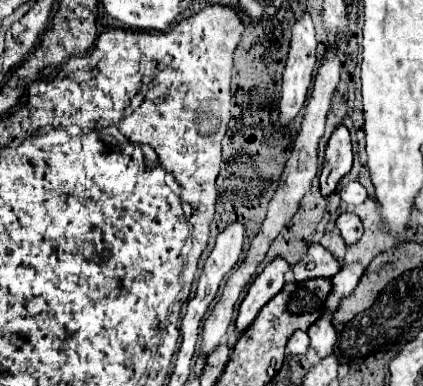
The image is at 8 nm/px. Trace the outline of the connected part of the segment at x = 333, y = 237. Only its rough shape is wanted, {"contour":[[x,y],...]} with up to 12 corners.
{"contour":[[326,232],[320,244],[344,260],[344,244],[340,232]]}

